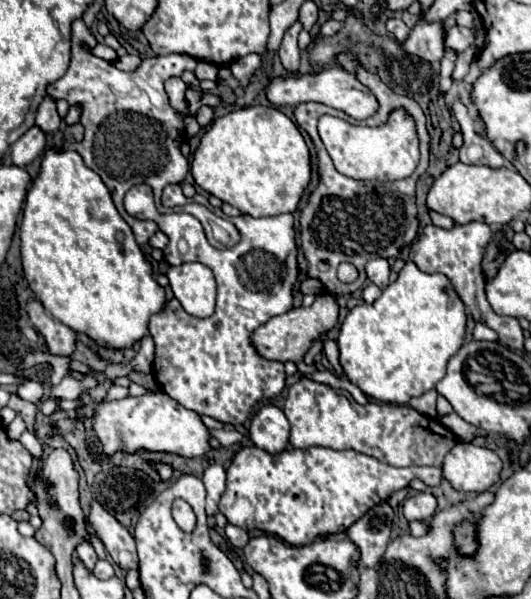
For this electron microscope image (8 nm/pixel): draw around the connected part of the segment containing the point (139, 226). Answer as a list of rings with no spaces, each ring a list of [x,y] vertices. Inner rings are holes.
[[[76,19],[72,23],[70,67],[64,77],[48,85],[48,95],[52,99],[66,99],[68,103],[82,105],[80,123],[86,129],[84,139],[78,143],[70,143],[68,147],[62,145],[62,149],[78,151],[84,163],[102,177],[118,213],[132,227],[138,245],[144,245],[158,231],[158,225],[154,221],[140,221],[136,217],[130,217],[122,201],[126,191],[130,191],[138,183],[144,183],[152,187],[158,211],[162,213],[176,211],[176,207],[174,209],[162,207],[160,195],[168,183],[182,183],[190,169],[188,159],[178,149],[184,135],[184,115],[170,105],[170,99],[164,91],[164,83],[158,83],[156,57],[144,59],[134,73],[124,73],[116,69],[114,63],[94,57],[88,51],[94,45],[96,39],[90,33],[90,29],[84,25],[82,19]],[[120,109],[128,113],[128,123],[120,123],[118,115]]]

